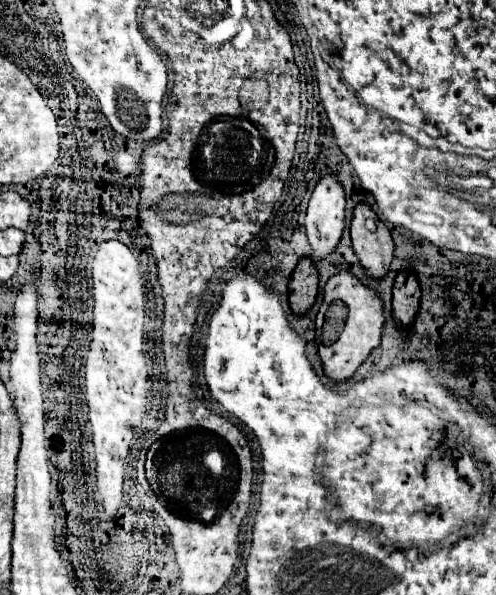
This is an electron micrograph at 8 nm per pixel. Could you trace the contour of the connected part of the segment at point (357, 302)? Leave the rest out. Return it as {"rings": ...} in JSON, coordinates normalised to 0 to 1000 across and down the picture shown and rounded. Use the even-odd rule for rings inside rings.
{"rings":[[[685,454],[653,481],[653,504],[649,504],[641,531],[637,531],[637,551],[641,555],[649,555],[649,548],[653,548],[657,514],[673,504],[690,504],[690,508],[702,511],[702,538],[698,538],[698,548],[694,548],[685,568],[669,578],[649,578],[645,575],[641,592],[645,592],[645,602],[649,602],[649,612],[653,612],[653,625],[669,639],[685,642],[685,639],[706,635],[718,625],[718,618],[738,605],[738,598],[766,578],[766,561],[770,561],[770,548],[774,548],[774,518],[770,518],[770,501],[758,487],[730,477],[714,464],[714,457]]]}

